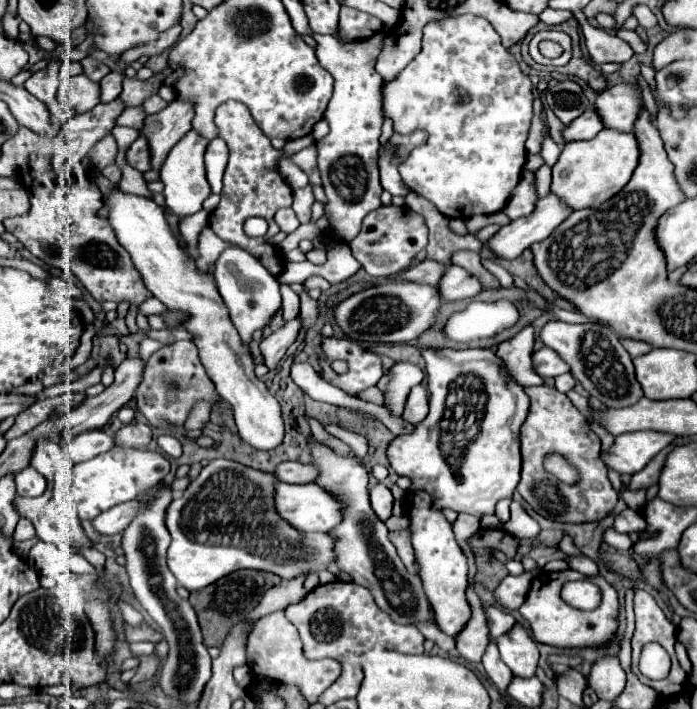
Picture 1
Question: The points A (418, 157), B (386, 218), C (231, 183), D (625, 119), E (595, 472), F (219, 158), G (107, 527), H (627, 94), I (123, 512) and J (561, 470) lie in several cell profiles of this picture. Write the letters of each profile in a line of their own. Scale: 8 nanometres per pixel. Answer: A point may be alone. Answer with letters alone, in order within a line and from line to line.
A
B
C
D H
E
F
G I
J

